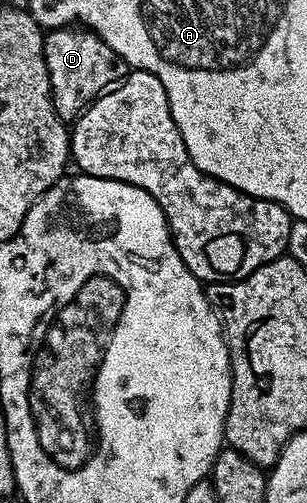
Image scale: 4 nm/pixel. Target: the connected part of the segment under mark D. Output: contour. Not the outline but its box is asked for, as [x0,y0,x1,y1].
[44,26,130,122]

